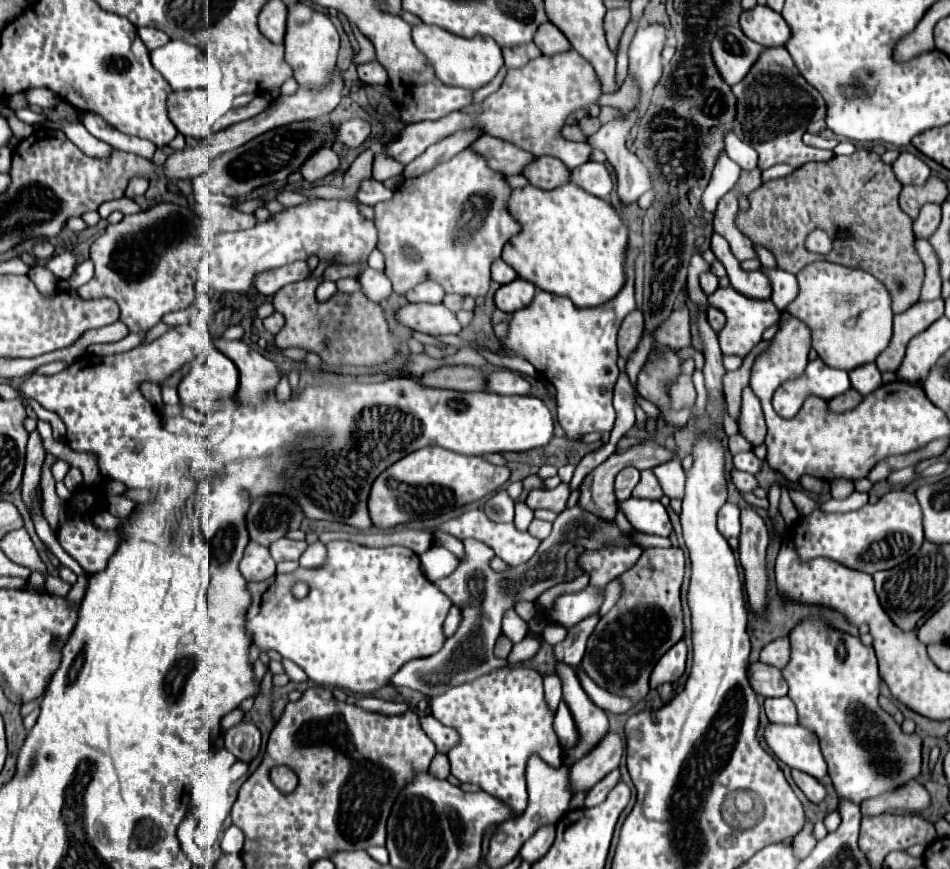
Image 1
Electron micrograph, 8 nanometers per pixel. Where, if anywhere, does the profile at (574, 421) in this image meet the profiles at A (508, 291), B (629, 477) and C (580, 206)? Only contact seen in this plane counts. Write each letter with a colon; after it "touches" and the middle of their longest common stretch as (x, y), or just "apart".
A: touches (525, 305)
B: apart
C: touches (593, 305)

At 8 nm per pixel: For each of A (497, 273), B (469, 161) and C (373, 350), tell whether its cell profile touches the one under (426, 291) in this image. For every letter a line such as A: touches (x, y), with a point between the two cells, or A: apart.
A: apart
B: touches (426, 280)
C: apart

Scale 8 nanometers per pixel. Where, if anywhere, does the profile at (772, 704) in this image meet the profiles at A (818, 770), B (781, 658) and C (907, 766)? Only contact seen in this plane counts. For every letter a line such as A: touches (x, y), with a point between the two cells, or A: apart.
A: touches (782, 724)
B: apart
C: touches (795, 706)

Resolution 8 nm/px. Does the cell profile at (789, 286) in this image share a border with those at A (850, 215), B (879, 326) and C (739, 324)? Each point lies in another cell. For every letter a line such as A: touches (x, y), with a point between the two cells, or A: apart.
A: touches (786, 271)
B: touches (796, 292)
C: touches (774, 305)

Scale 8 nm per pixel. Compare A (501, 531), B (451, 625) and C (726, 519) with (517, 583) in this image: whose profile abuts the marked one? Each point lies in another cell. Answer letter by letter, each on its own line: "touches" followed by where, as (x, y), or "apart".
A: touches (529, 559)
B: touches (460, 622)
C: apart

